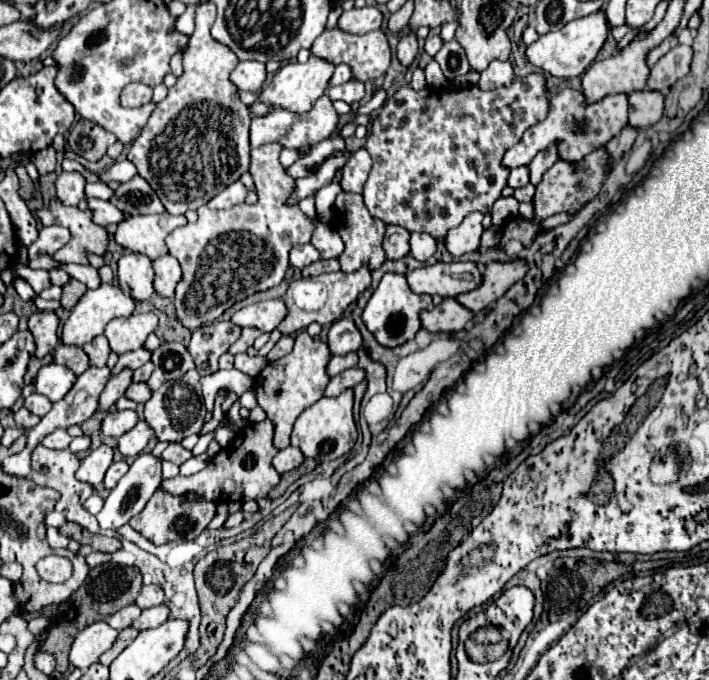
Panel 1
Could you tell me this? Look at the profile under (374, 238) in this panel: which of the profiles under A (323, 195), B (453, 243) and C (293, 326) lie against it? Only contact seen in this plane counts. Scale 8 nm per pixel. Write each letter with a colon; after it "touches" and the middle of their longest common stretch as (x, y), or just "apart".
A: touches (334, 201)
B: apart
C: touches (357, 268)

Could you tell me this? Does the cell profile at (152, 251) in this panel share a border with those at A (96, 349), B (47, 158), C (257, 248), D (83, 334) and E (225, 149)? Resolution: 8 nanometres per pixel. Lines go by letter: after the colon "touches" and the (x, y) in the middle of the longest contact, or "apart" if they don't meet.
A: apart
B: apart
C: touches (169, 234)
D: apart
E: touches (155, 213)

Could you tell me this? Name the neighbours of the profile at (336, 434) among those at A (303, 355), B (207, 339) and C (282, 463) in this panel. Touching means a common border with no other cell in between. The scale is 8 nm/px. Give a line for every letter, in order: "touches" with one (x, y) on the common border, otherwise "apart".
A: touches (299, 415)
B: apart
C: touches (299, 449)

